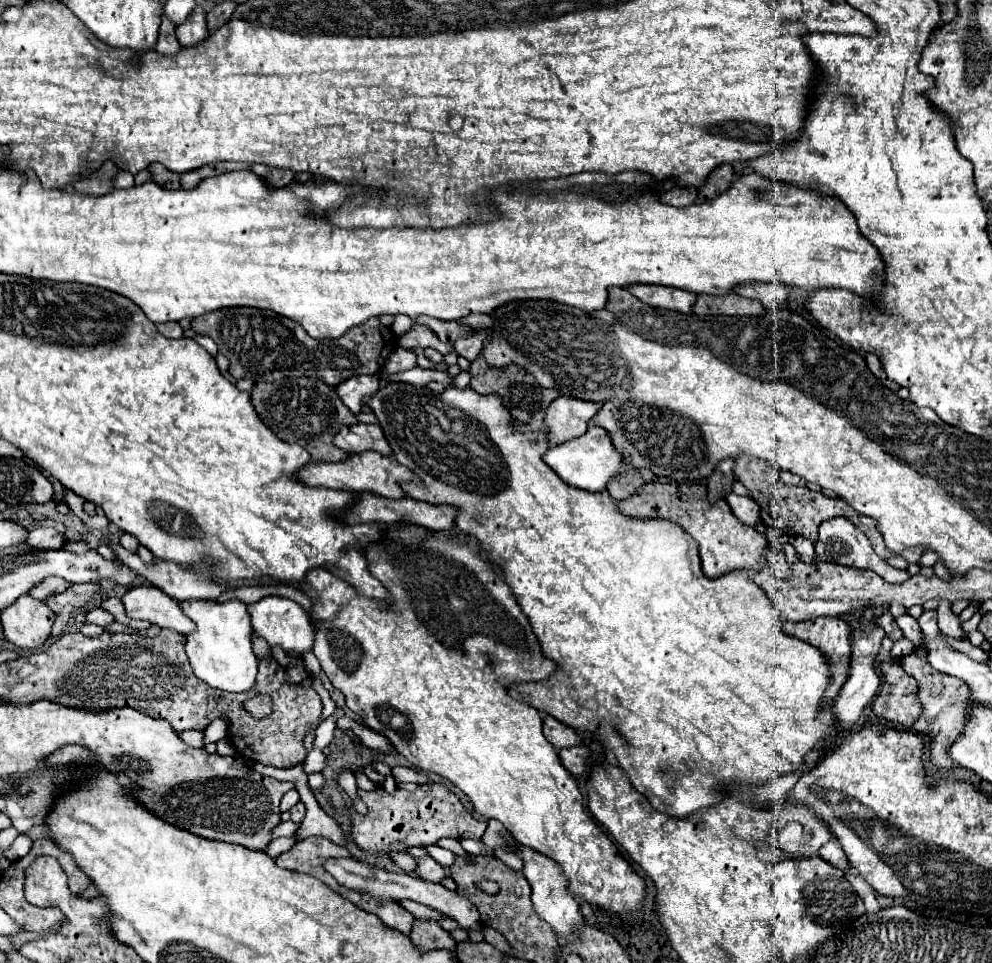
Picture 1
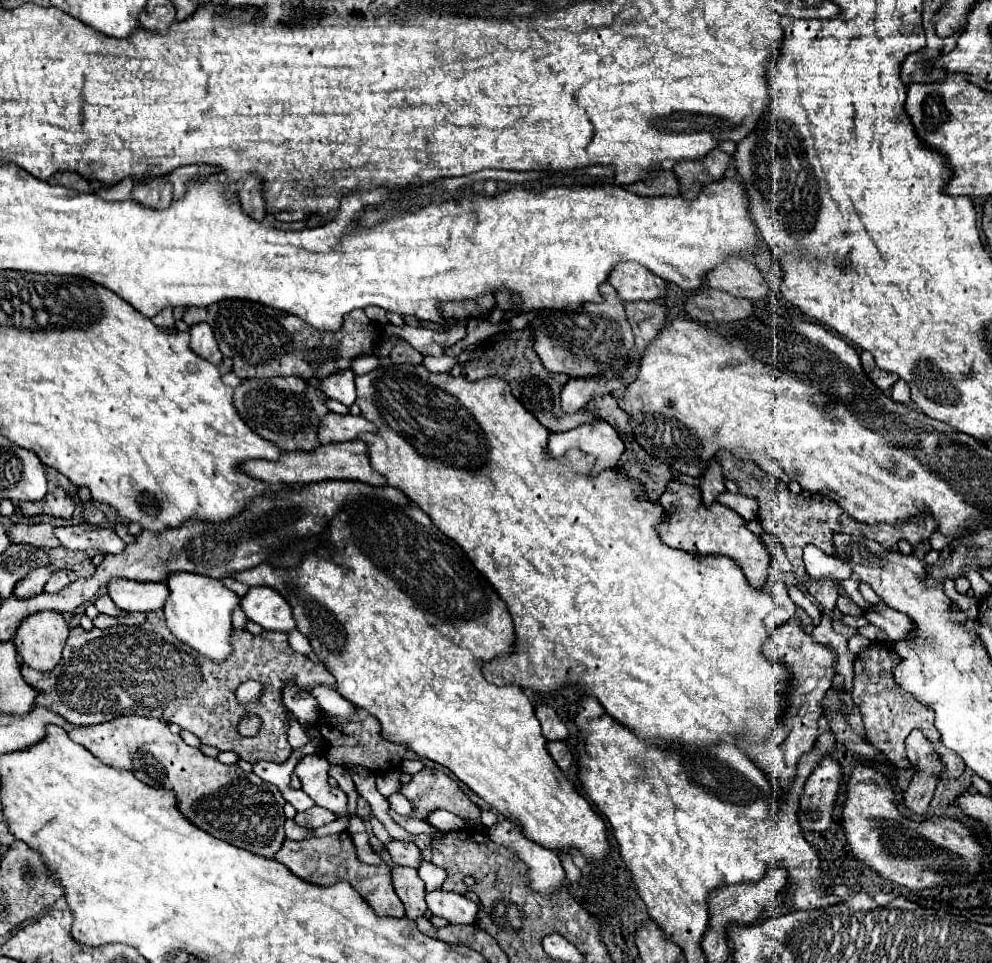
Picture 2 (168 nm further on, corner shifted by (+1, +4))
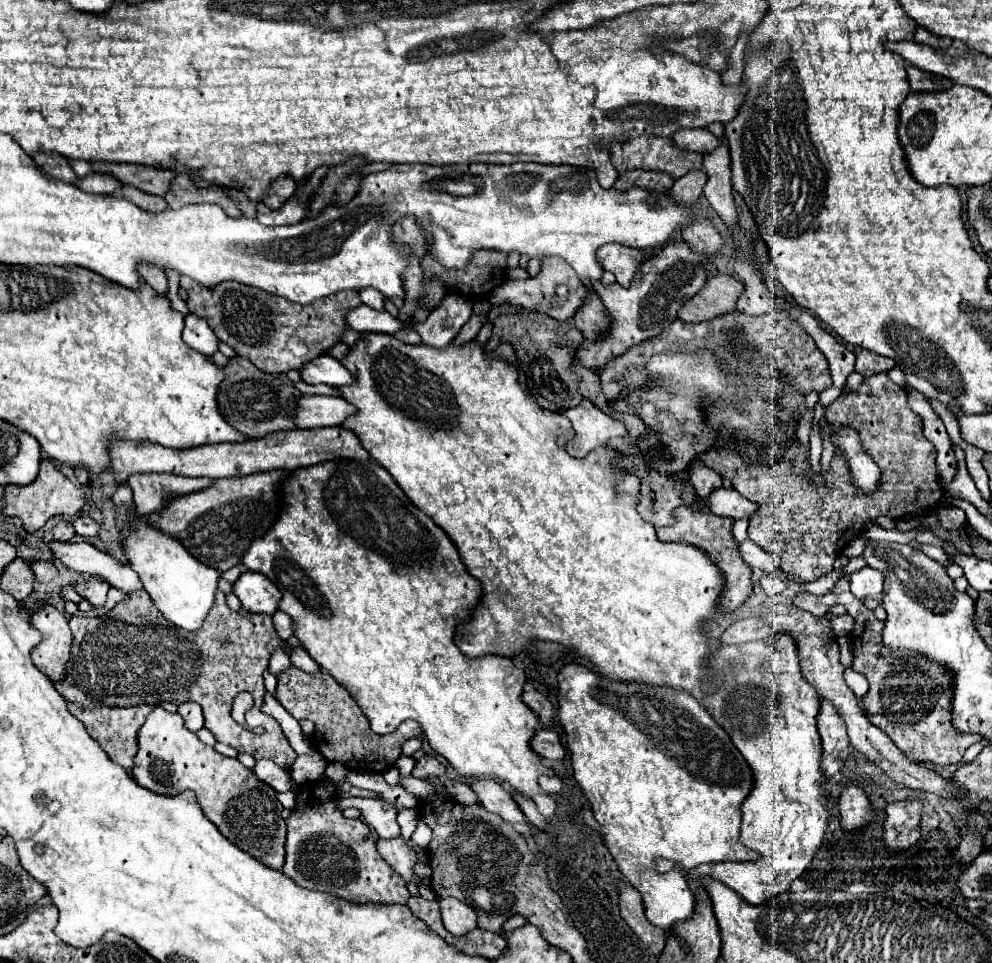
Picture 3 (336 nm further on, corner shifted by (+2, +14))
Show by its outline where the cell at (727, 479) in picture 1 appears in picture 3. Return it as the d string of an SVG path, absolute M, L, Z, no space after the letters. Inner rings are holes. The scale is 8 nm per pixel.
M696 459L690 465L690 479L688 481L694 485L694 489L696 489L696 493L698 493L700 499L708 499L708 495L714 489L722 487L722 477L714 469L706 467L700 459Z

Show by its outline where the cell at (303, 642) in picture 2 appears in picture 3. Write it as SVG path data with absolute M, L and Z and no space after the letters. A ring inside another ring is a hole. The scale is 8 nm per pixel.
M284 611L274 613L274 625L276 625L278 635L280 635L284 641L288 641L288 639L294 635L294 621L292 621L292 617L286 615Z

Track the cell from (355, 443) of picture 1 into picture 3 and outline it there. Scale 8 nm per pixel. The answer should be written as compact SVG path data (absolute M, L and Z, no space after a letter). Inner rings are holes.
M304 395L302 401L298 401L296 409L296 421L300 429L338 427L350 415L356 415L356 407L342 397Z

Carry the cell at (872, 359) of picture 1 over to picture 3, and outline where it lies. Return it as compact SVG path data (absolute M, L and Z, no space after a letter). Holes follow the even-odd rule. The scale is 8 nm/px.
M856 347L854 353L856 353L856 371L862 377L872 377L872 375L878 375L878 373L886 373L896 365L892 359L870 353L870 351L862 349L862 347Z

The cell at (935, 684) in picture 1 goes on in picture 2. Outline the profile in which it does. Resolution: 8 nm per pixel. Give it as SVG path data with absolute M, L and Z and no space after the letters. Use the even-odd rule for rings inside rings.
M913 731L907 737L907 757L915 767L915 777L909 789L903 793L903 805L909 807L915 815L925 815L929 811L929 801L933 797L935 785L939 781L939 771L943 771L943 763L933 751L933 745L921 731Z

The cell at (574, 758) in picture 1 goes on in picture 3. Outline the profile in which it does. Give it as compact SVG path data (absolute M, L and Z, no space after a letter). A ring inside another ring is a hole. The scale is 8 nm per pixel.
M538 729L530 743L532 743L534 751L536 751L540 757L544 757L544 759L562 761L564 755L566 755L566 751L564 751L564 747L562 747L562 743L560 743L558 733L552 731L552 729Z

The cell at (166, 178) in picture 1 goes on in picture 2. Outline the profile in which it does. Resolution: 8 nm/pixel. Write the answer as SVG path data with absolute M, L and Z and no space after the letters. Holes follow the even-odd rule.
M155 177L143 183L137 183L133 187L131 199L135 199L137 203L151 207L151 209L163 209L169 207L169 203L173 201L173 187L165 177Z

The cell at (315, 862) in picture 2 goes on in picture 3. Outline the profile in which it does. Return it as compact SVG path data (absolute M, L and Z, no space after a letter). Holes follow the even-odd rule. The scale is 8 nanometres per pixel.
M306 783L296 791L296 807L286 819L286 861L282 871L298 885L312 891L326 891L352 903L398 903L410 899L406 883L394 877L394 871L376 849L376 839L362 819L346 819L334 805L334 793L324 785Z

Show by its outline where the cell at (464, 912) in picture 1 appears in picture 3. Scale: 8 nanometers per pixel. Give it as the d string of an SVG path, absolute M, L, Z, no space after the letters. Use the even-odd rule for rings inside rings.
M440 897L440 911L442 911L442 923L444 927L454 933L462 935L476 927L476 911L454 897Z

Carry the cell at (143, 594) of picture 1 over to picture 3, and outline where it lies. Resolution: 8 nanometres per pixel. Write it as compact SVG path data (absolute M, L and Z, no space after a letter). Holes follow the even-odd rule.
M50 541L50 549L66 567L78 573L98 575L112 587L120 589L124 595L144 589L138 573L130 567L130 563L118 563L110 553L104 553L86 541L80 543Z

